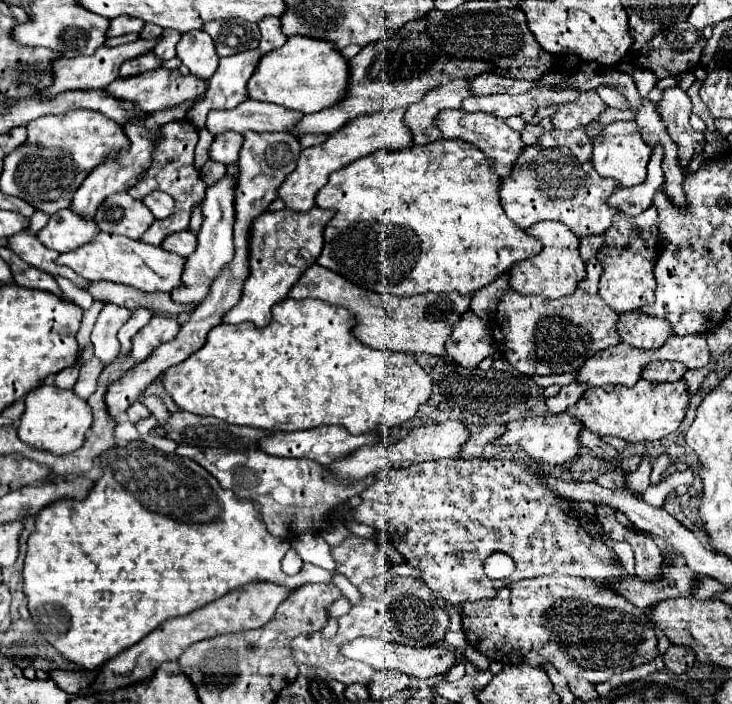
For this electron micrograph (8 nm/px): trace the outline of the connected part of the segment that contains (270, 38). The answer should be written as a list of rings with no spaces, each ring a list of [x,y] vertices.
[[[268,16],[266,20],[262,20],[260,24],[260,32],[262,32],[262,38],[260,38],[260,50],[262,54],[268,54],[280,46],[286,44],[286,36],[282,32],[282,26],[280,26],[280,18],[274,18],[274,16]]]

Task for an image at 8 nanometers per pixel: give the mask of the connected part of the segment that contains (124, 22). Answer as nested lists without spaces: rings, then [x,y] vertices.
[[[118,16],[114,20],[110,20],[110,32],[108,36],[122,36],[122,34],[130,34],[130,32],[140,32],[144,28],[142,20],[134,20],[128,16]]]

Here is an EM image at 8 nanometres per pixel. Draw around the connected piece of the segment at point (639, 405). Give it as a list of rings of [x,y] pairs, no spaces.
[[[684,378],[676,380],[676,382],[640,380],[632,388],[626,388],[626,386],[588,388],[584,392],[584,396],[578,400],[578,404],[574,404],[574,408],[568,408],[566,412],[570,416],[576,416],[578,420],[582,420],[584,426],[588,430],[592,430],[596,436],[618,436],[626,442],[642,442],[642,440],[660,440],[664,436],[672,434],[674,430],[678,430],[678,426],[682,424],[682,420],[686,416],[688,402],[690,402],[690,394],[688,394],[688,384],[686,384]]]

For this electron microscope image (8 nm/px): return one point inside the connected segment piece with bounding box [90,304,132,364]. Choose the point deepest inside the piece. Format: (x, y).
(112, 318)

